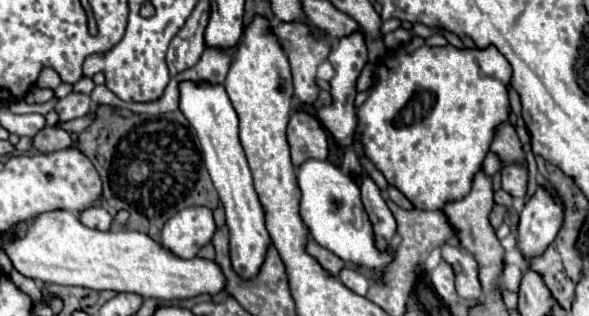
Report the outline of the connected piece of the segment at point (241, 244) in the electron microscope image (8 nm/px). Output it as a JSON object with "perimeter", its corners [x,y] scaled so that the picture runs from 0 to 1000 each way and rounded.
{"perimeter":[[[307,256],[304,345],[334,415],[334,434],[345,465],[351,541],[382,649],[382,699],[392,744],[396,851],[409,877],[426,883],[430,870],[436,870],[460,756],[457,756],[457,731],[450,725],[450,674],[430,598],[426,541],[419,528],[419,503],[406,453],[402,358],[382,294],[382,275],[375,263],[355,263],[355,256]]]}

